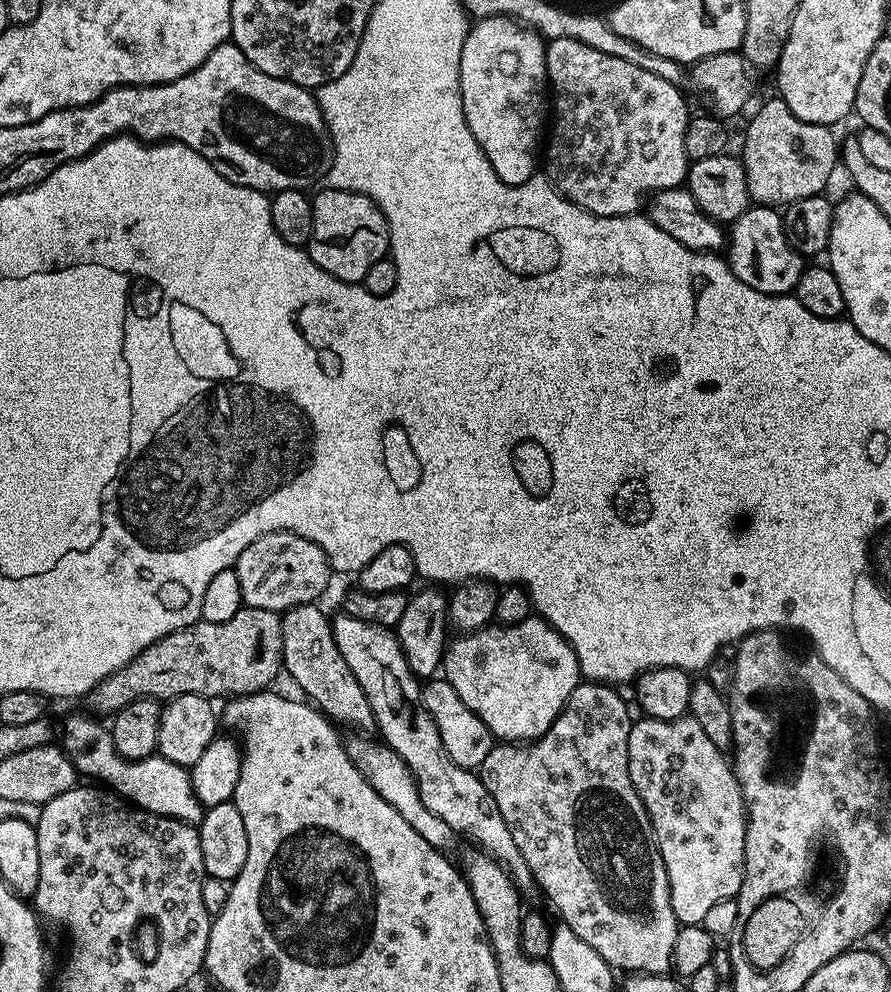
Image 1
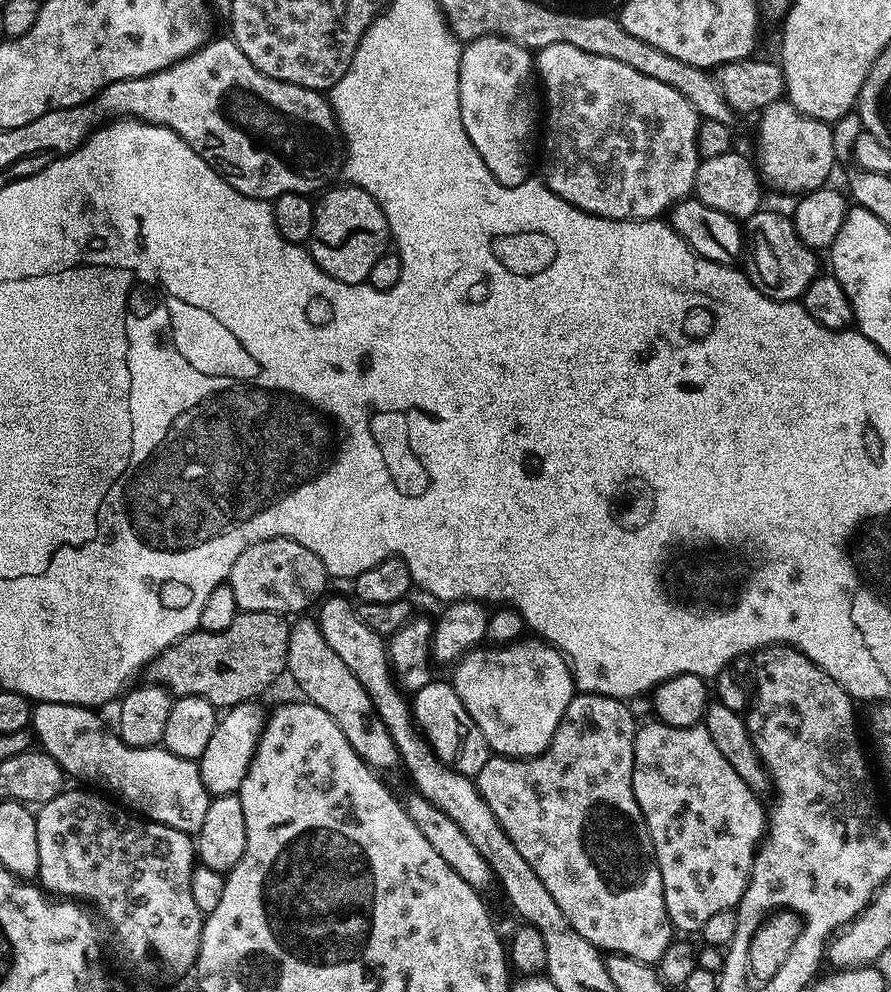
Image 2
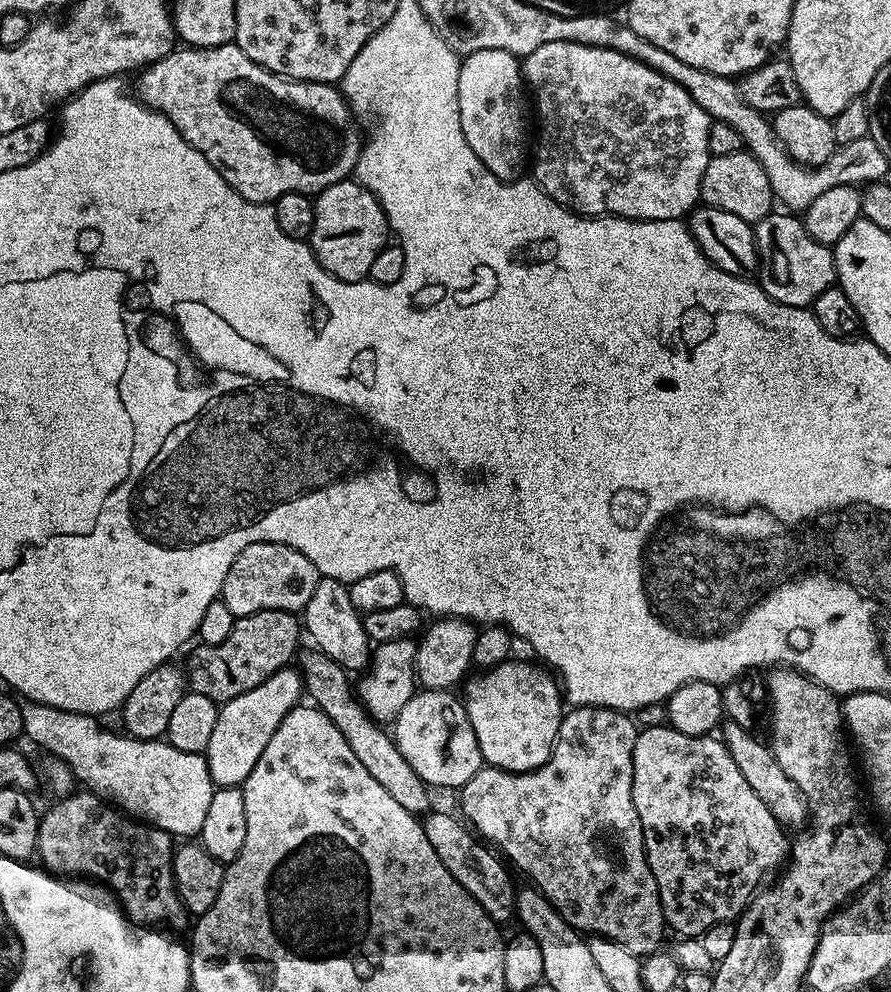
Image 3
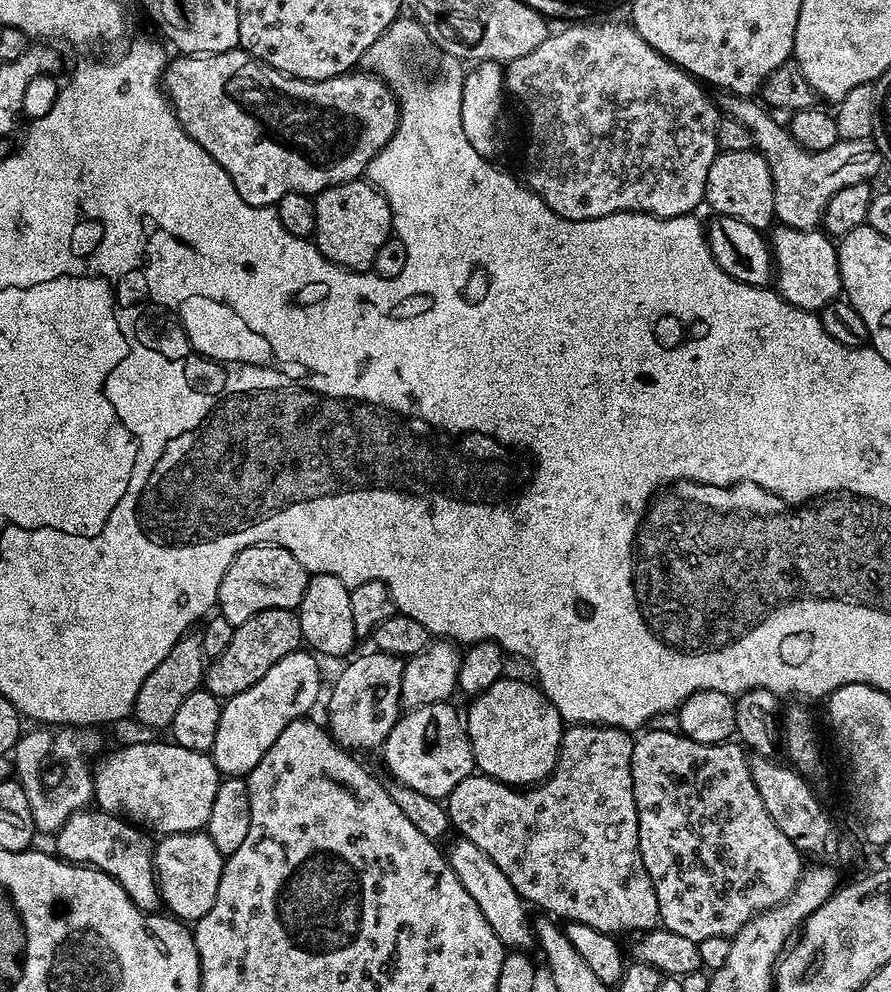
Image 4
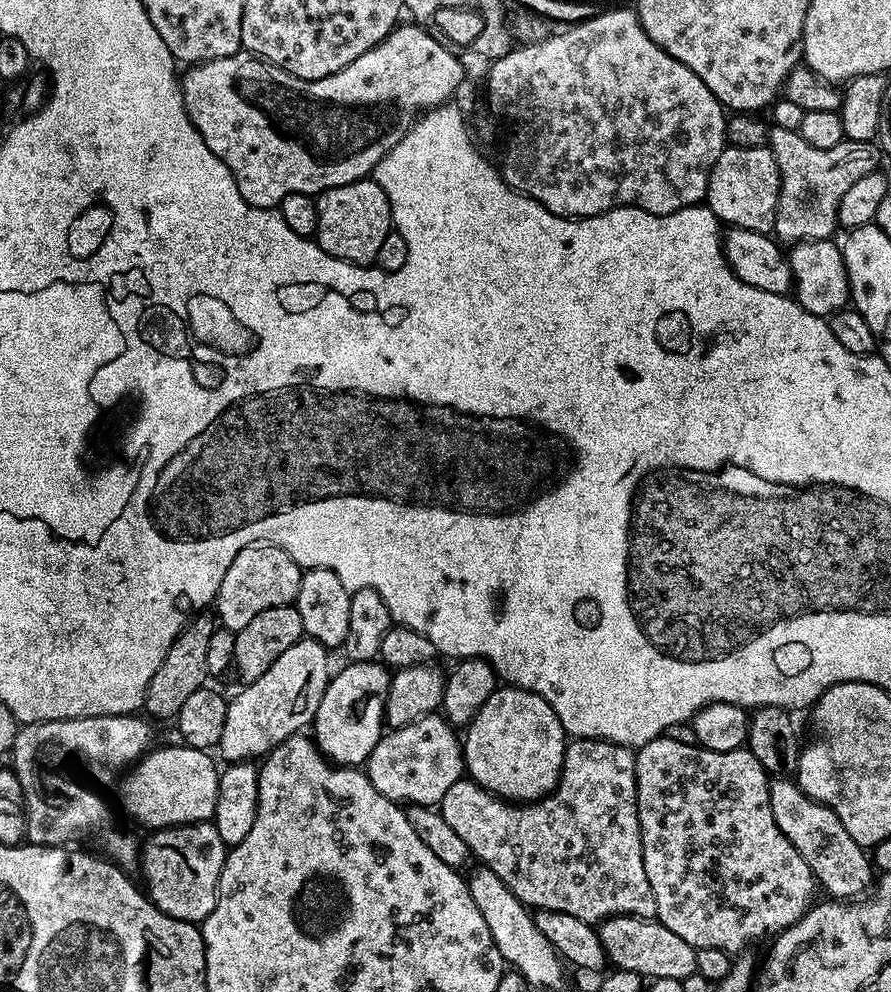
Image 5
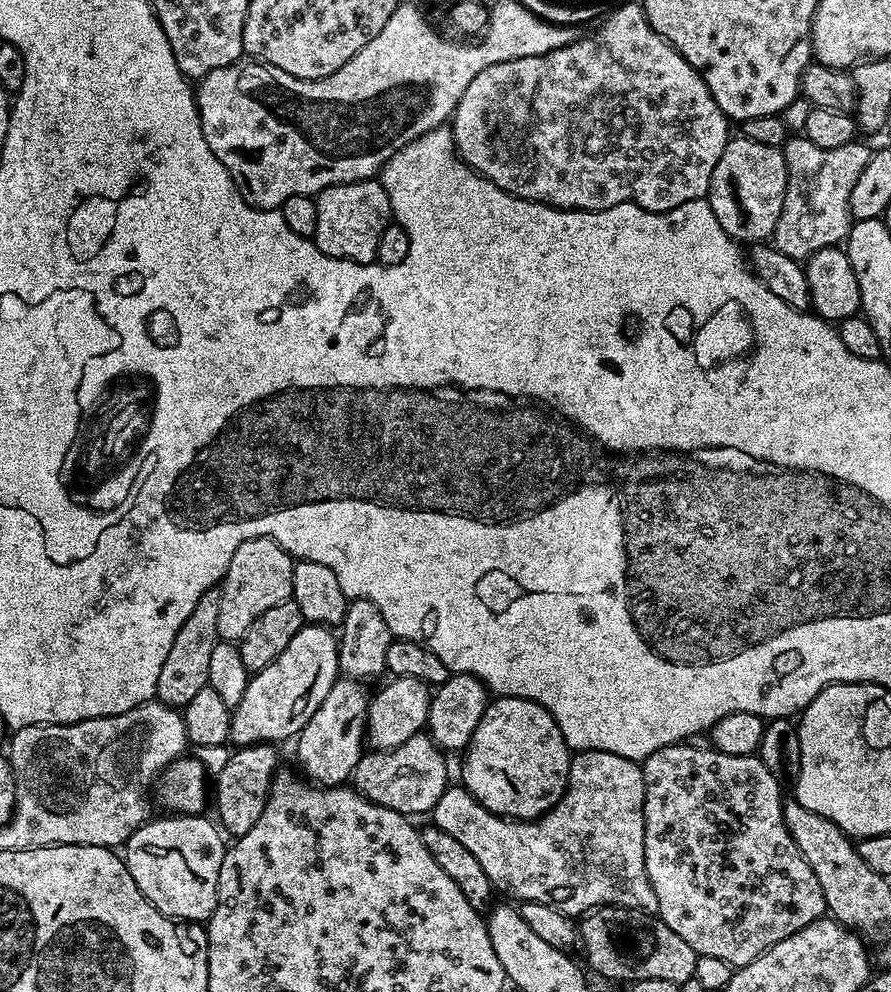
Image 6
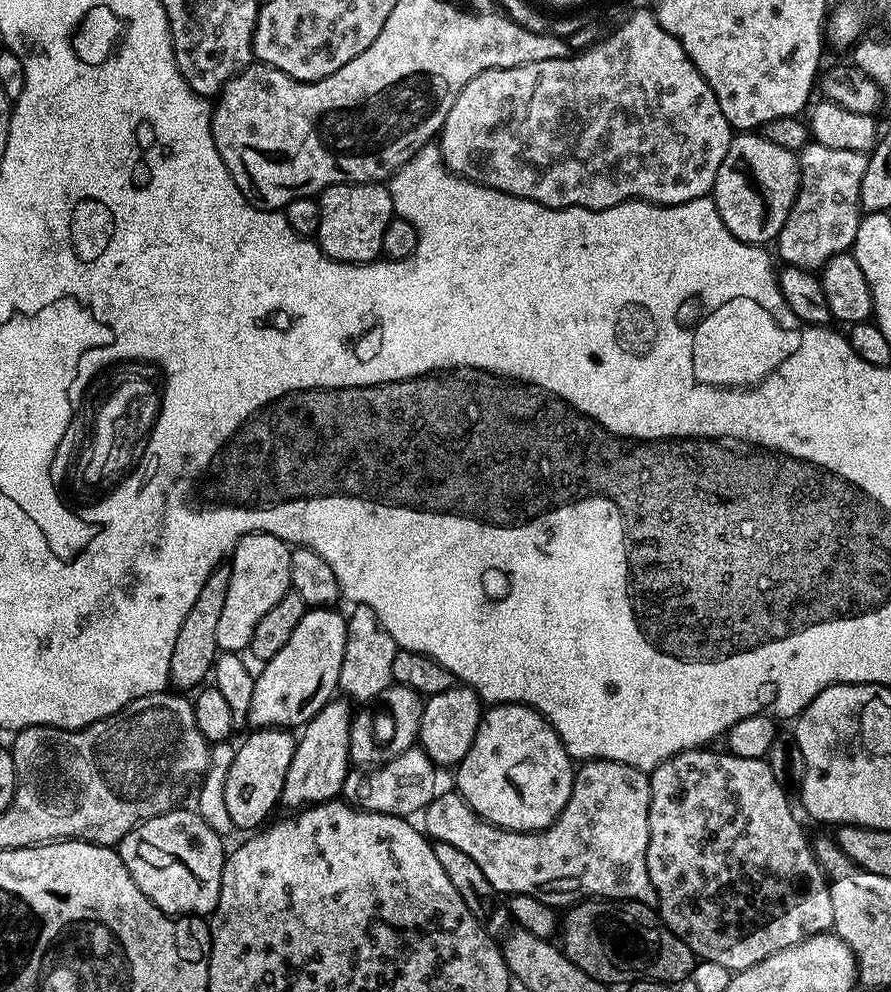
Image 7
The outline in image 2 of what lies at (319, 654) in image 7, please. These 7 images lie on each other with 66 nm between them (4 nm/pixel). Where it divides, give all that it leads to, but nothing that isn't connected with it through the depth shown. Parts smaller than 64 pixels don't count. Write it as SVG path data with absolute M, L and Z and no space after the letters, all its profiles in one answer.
M256 702L236 704L217 719L214 734L198 761L202 782L210 797L239 793L242 778L246 778L246 770L254 758L256 744L260 741L264 729L266 712L258 705Z

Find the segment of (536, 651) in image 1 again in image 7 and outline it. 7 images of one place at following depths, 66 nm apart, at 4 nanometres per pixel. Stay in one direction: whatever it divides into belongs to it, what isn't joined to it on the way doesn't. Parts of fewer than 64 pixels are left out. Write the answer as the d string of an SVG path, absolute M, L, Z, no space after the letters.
M494 704L483 709L478 734L474 734L474 742L470 750L466 750L466 758L455 765L454 772L455 791L481 820L511 832L541 832L558 819L570 798L574 761L566 746L562 746L562 738L558 738L554 726L550 726L541 712L529 704Z

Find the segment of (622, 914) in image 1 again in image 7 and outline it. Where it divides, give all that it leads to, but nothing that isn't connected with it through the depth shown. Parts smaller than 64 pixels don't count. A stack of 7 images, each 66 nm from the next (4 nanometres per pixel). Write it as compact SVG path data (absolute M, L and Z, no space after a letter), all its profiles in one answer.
M585 760L575 769L572 777L572 793L566 802L566 806L562 810L562 814L552 825L548 828L544 828L541 832L511 832L505 828L494 826L490 822L481 820L478 813L461 798L459 792L455 790L449 790L449 792L441 791L428 803L427 808L424 809L422 813L422 819L424 819L422 828L435 843L441 844L442 842L447 842L449 846L454 846L458 850L463 850L463 852L481 868L482 874L486 874L490 886L494 886L494 890L498 894L507 894L508 896L530 894L542 902L551 904L552 907L557 910L567 910L573 905L580 903L580 901L590 901L593 898L599 898L602 901L636 901L652 906L656 904L656 891L650 882L650 874L646 870L648 815L650 814L650 802L652 801L652 791L648 785L649 779L649 773L638 770L634 766L626 766L622 762L614 762L613 760Z

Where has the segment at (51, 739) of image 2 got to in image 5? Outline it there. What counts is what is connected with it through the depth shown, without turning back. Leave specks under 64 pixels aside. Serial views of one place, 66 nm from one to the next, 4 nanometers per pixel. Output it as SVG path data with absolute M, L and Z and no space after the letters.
M177 745L145 753L119 785L123 808L148 830L211 821L216 809L220 772L211 755L205 749Z

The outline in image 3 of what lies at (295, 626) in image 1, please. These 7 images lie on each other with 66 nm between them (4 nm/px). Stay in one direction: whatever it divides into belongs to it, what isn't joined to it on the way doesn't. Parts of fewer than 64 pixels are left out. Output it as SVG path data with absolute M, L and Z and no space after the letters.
M310 650L302 656L299 657L301 660L300 664L298 660L298 668L302 673L307 695L312 695L311 703L324 712L326 718L330 718L330 722L338 726L338 730L342 730L342 738L346 738L350 750L354 750L354 758L358 758L358 762L366 766L366 774L375 778L389 792L390 798L394 798L394 802L402 806L402 810L413 814L427 813L433 807L432 800L428 797L428 785L414 774L410 764L402 758L395 739L389 733L387 736L384 733L387 731L364 710L364 705L354 691L353 681L348 681L349 673L317 650Z

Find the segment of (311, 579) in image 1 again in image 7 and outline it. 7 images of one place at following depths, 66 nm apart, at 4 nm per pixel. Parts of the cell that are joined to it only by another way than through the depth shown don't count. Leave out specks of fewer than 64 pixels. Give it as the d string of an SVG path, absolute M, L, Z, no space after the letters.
M255 532L243 536L230 557L230 591L226 594L226 606L218 617L218 640L220 652L243 653L254 638L254 626L262 622L266 610L276 606L290 591L291 551L289 545L274 534Z

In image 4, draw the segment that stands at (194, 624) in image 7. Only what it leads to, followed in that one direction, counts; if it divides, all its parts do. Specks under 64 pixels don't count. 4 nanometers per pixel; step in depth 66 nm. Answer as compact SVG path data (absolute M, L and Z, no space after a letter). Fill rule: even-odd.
M185 634L150 670L150 678L142 682L142 690L138 690L138 698L132 707L132 716L144 728L171 729L174 722L174 714L182 707L186 694L201 691L206 671L206 657L202 650L202 638L199 634ZM193 635L193 636L192 636Z

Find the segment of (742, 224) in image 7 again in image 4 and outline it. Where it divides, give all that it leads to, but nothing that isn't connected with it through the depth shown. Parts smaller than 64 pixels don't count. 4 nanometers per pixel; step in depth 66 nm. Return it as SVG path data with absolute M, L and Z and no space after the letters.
M755 150L717 151L710 166L710 174L706 174L704 198L707 207L712 207L711 211L715 215L742 218L742 222L761 230L767 229L776 220L774 182L770 166L762 153Z

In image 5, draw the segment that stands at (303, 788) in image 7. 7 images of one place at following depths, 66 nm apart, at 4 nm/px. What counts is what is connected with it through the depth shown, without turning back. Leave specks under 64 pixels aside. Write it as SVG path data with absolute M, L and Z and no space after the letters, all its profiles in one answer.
M354 660L345 665L341 672L331 673L322 702L318 702L316 717L312 719L310 735L324 759L341 768L360 768L367 765L374 746L378 746L386 731L384 711L392 672L376 660Z

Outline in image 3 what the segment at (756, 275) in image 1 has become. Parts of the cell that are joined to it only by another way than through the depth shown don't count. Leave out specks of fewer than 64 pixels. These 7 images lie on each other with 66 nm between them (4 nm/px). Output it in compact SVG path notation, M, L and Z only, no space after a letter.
M784 210L773 211L771 216L762 218L754 225L754 231L758 283L771 300L795 308L808 308L816 301L818 294L822 294L822 290L837 283L833 249L822 242L814 242L799 215Z

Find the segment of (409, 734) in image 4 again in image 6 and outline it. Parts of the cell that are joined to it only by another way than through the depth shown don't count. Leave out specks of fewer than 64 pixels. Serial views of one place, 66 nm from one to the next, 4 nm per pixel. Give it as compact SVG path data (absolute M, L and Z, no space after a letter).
M421 734L406 738L406 742L397 748L365 751L358 766L352 771L350 780L356 791L370 802L395 812L428 814L450 786L448 764L444 759L445 753L432 741L432 737Z

